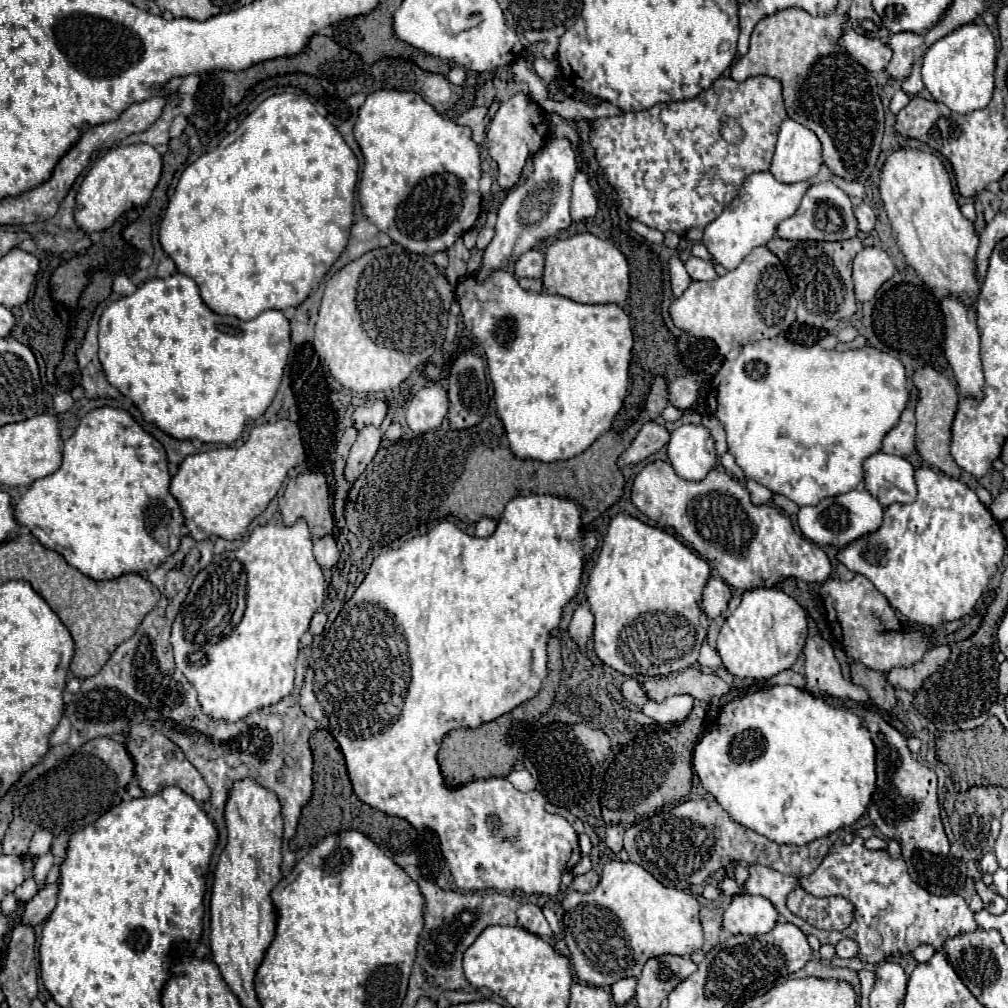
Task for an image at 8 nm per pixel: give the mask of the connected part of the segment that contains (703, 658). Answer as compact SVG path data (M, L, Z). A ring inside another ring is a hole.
M704 640L702 648L700 648L700 656L698 656L698 666L702 668L720 668L720 656L716 654L716 650L708 644L708 640Z

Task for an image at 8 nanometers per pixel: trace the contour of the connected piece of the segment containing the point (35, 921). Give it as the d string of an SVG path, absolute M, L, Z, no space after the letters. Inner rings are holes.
M50 884L44 890L40 890L32 900L26 902L26 910L22 916L24 926L38 926L50 916L50 912L56 906L56 890L58 884Z

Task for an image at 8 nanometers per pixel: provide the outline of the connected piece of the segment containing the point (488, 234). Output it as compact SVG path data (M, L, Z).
M482 226L482 228L478 230L478 242L476 242L476 248L478 248L478 250L484 250L484 248L490 244L492 236L494 236L494 228L492 228L492 226Z

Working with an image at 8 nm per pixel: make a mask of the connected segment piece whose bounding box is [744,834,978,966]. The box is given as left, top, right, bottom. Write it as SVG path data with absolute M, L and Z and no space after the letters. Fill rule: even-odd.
M854 834L852 844L842 844L834 840L834 848L822 860L822 864L802 880L780 874L772 868L752 864L750 878L744 882L746 894L756 894L768 898L780 916L790 924L796 924L804 934L814 934L820 944L836 944L842 938L852 938L858 944L858 960L864 964L876 966L892 956L910 954L918 944L930 944L934 950L942 948L942 942L958 932L976 930L974 912L968 908L966 900L958 894L934 896L914 884L906 872L902 858L892 860L886 850L870 852L864 848L862 836ZM802 884L804 890L810 890L814 896L844 896L854 904L854 920L844 932L826 932L810 926L806 920L794 916L786 908L786 896L796 886Z

